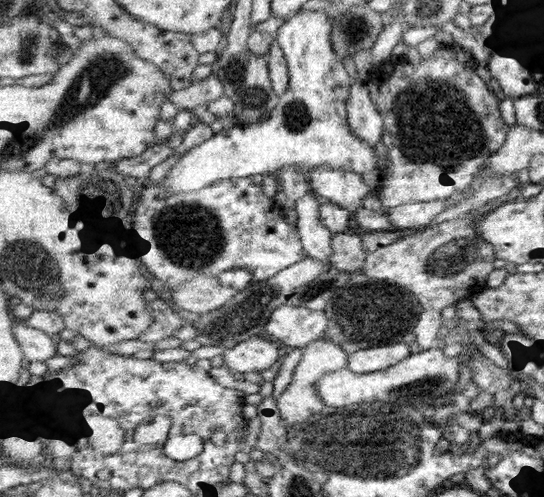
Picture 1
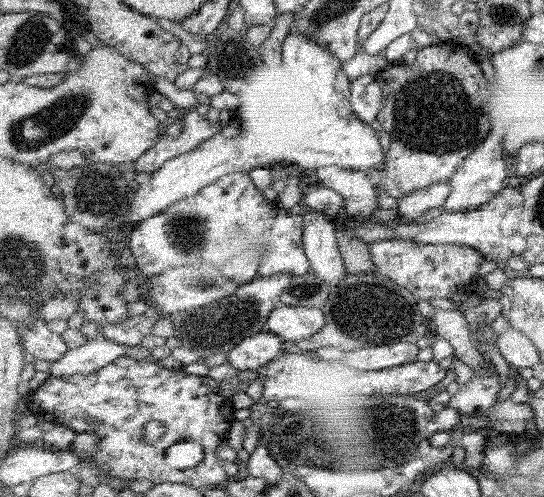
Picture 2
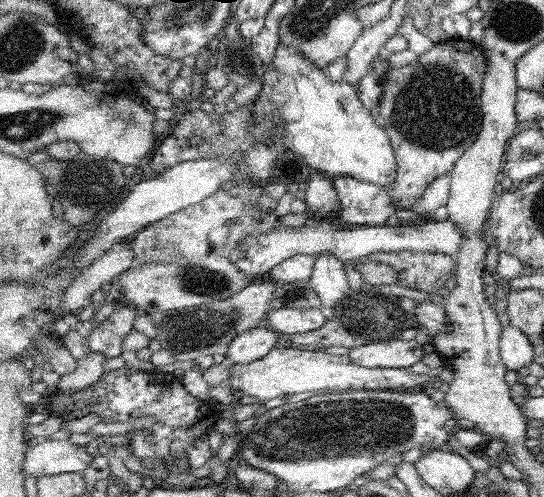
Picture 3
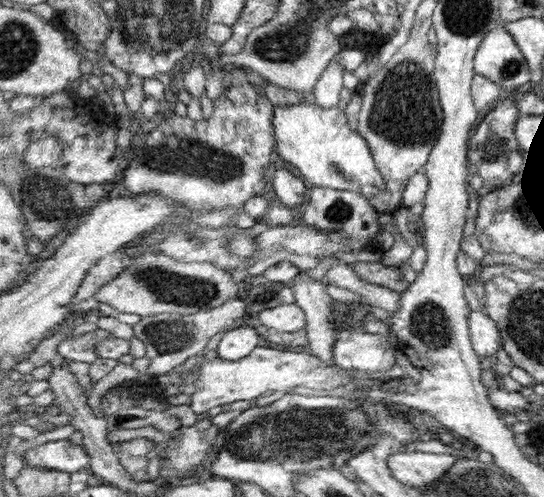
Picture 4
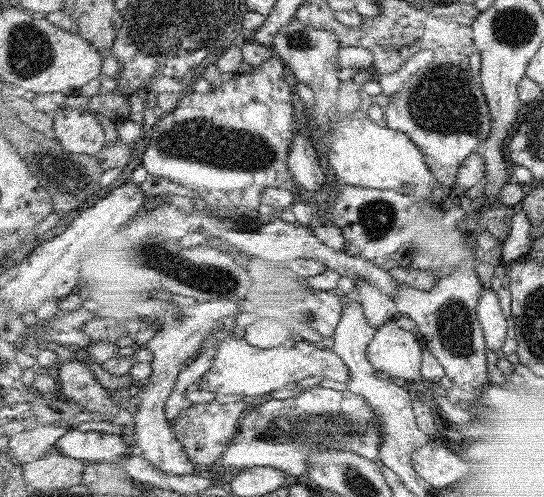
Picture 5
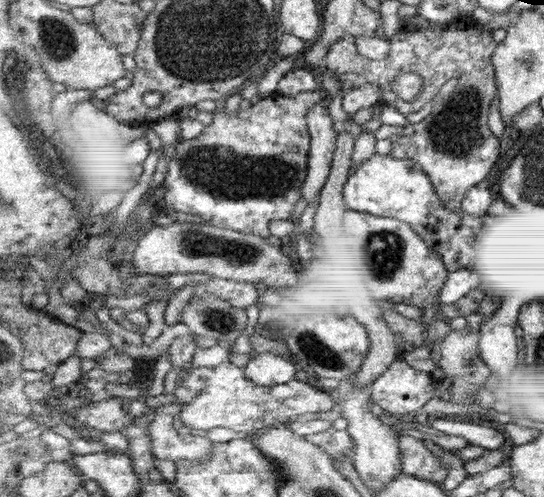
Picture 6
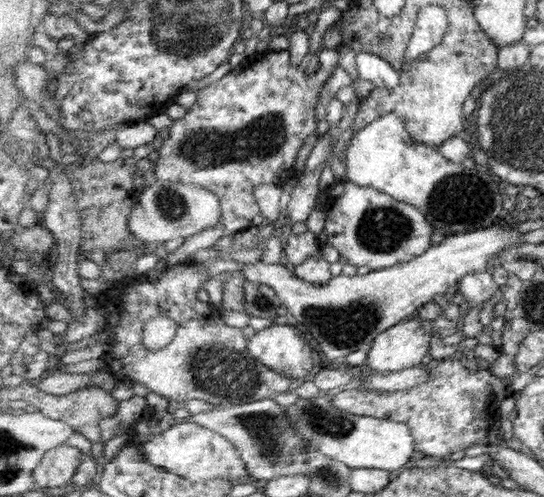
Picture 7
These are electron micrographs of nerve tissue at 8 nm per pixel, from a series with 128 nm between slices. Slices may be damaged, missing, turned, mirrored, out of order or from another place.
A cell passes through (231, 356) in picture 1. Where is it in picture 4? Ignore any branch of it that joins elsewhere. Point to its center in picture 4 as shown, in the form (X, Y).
(241, 342)

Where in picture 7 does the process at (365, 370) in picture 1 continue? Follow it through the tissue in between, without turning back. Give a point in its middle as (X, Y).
(407, 345)

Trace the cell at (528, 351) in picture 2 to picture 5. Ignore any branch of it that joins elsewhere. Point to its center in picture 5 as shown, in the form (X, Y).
(495, 324)

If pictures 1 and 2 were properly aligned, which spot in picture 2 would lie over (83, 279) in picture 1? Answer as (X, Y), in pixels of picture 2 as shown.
(85, 276)

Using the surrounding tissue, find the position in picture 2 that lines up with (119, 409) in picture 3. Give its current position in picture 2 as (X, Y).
(119, 406)

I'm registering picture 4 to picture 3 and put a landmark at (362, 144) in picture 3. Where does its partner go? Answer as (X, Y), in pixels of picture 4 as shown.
(336, 153)

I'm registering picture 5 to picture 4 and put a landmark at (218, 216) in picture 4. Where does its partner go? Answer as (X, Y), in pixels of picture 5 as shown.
(227, 198)

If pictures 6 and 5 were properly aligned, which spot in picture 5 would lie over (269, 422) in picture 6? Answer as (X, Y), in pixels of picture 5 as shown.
(274, 383)

